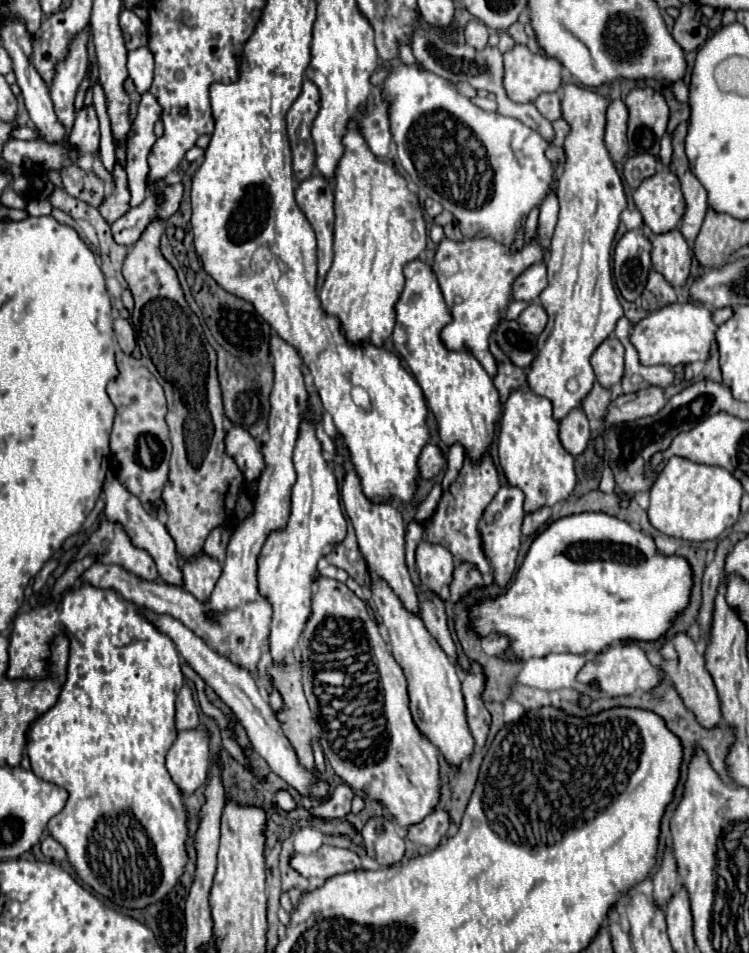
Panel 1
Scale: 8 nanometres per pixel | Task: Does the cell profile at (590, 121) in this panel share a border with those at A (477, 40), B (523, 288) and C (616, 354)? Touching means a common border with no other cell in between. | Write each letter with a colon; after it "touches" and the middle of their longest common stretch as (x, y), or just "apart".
A: apart
B: touches (546, 280)
C: touches (593, 354)

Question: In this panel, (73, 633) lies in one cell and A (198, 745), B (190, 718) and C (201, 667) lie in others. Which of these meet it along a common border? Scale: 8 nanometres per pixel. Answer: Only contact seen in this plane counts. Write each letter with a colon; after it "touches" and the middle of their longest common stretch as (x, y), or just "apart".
A: touches (167, 768)
B: touches (174, 707)
C: touches (161, 633)

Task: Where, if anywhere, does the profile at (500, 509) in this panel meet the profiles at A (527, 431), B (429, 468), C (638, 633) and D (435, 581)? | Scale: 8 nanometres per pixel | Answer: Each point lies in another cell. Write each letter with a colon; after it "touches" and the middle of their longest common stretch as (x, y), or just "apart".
A: touches (523, 495)
B: apart
C: touches (510, 579)
D: apart

